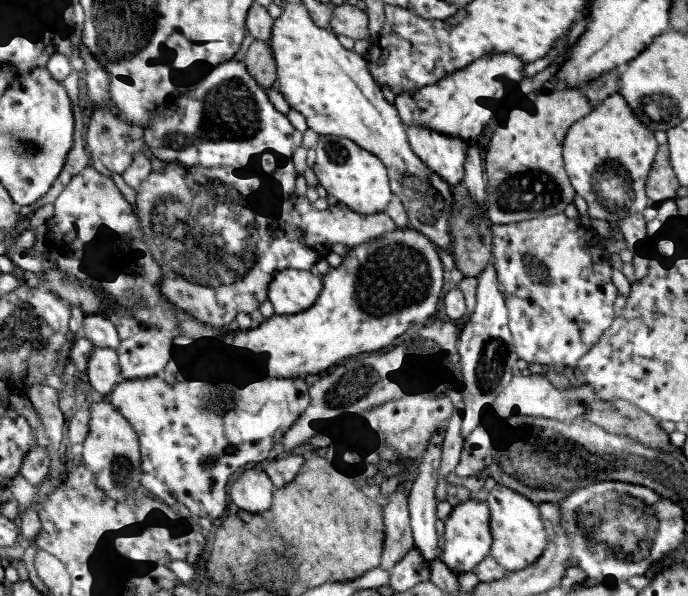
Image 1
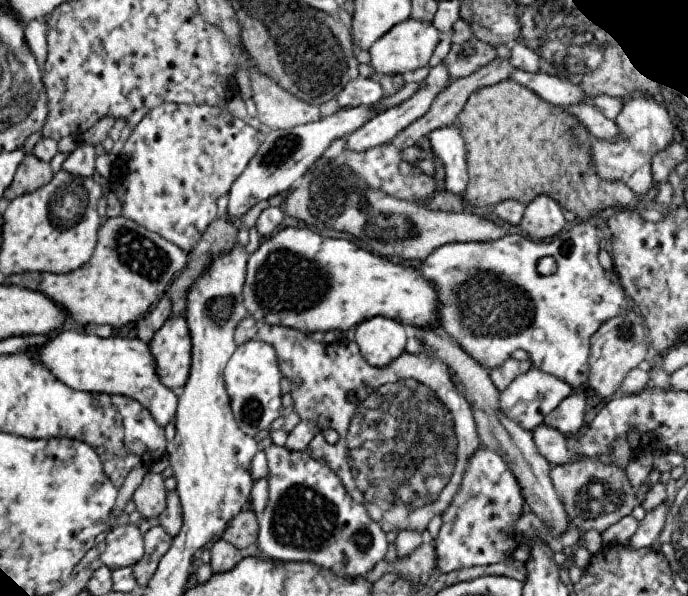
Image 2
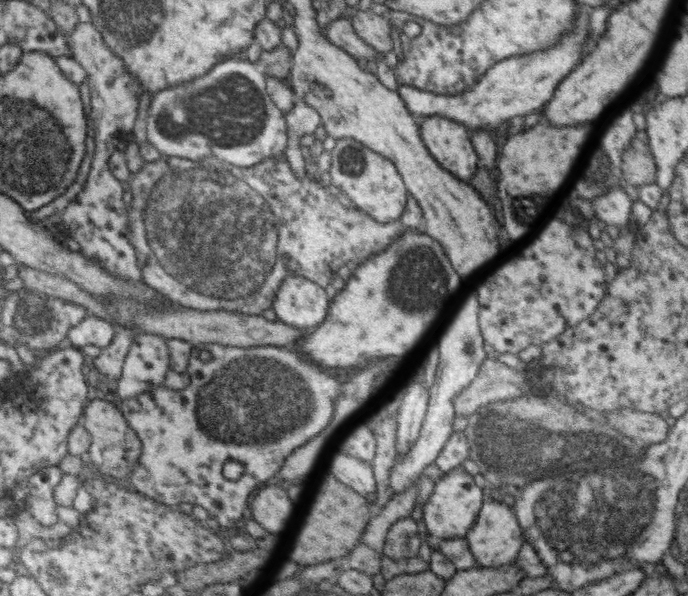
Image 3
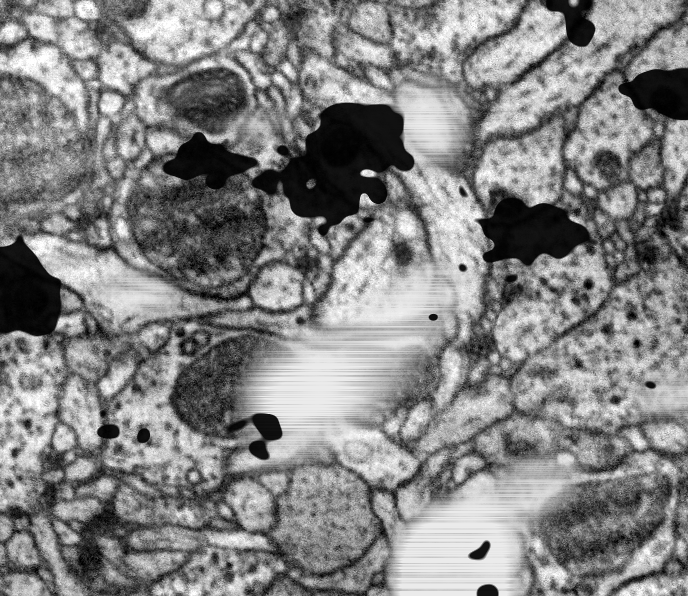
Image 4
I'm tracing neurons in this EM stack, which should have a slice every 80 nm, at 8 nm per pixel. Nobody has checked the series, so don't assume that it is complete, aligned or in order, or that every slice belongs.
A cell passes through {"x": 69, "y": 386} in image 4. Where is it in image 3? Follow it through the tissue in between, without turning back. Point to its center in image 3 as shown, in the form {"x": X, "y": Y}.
{"x": 114, "y": 449}

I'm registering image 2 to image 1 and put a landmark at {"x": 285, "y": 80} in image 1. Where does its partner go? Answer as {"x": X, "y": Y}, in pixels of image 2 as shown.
{"x": 241, "y": 499}

